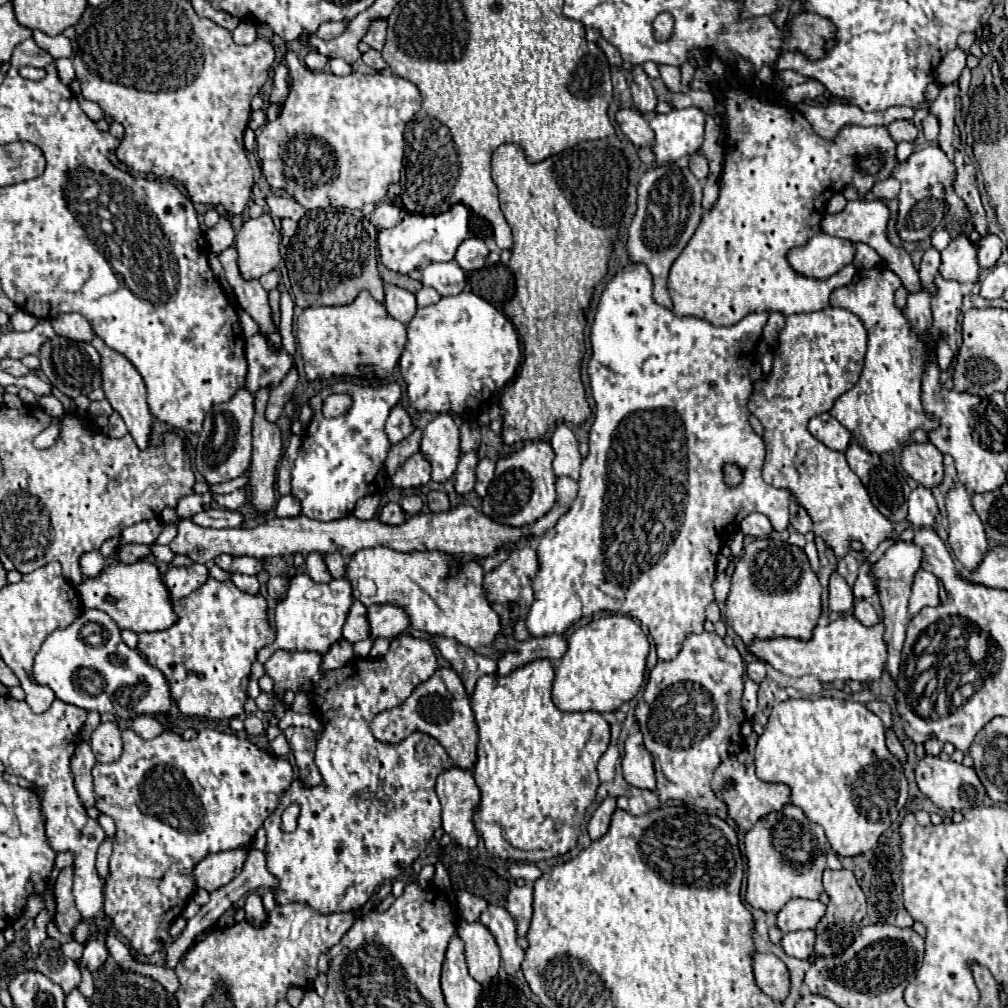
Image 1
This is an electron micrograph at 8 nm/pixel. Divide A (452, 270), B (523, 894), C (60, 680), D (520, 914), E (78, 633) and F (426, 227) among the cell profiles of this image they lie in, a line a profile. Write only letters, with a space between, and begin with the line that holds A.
A
B D
C E
F

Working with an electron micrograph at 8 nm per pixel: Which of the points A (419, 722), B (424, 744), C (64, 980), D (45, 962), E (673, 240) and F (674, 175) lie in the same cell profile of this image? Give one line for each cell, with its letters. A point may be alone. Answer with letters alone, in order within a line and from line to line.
A
B
C D
E F

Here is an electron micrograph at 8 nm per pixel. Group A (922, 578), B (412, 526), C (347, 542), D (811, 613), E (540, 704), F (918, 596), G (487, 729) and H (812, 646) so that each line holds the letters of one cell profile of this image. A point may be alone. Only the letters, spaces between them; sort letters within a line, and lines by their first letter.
A F
B C
D
E G
H

